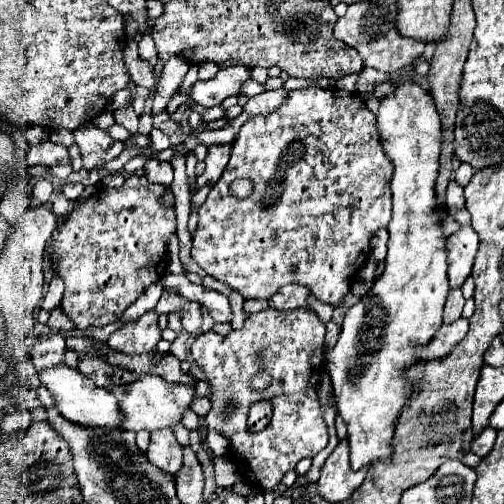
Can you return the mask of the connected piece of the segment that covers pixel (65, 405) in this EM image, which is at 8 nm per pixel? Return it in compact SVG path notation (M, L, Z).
M60 363L56 367L42 369L40 381L54 397L54 405L62 417L66 417L74 423L80 423L80 425L102 425L102 427L116 427L116 429L120 427L122 415L118 411L118 401L114 399L114 395L104 387L96 387L94 381L90 377L82 375L80 371Z

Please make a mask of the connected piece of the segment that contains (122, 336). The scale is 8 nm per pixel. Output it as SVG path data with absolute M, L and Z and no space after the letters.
M146 311L140 319L128 321L120 329L116 329L108 339L108 345L110 349L126 355L144 355L152 353L160 339L158 313Z

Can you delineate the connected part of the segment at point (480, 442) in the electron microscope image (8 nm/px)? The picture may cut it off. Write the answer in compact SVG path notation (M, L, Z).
M486 427L484 431L480 431L480 433L472 439L470 451L476 453L478 457L486 457L486 455L492 451L494 441L496 441L496 431L494 431L492 427Z

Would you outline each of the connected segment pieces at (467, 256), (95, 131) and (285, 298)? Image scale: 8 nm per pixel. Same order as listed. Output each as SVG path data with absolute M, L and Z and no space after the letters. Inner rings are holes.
M462 225L446 239L448 279L450 287L460 287L472 271L474 255L478 249L478 235L470 225Z
M92 123L78 127L74 131L74 137L76 137L76 145L80 147L82 165L88 171L104 167L104 163L118 157L124 149L122 141L114 141L106 131L94 127Z
M286 285L282 287L272 299L270 299L270 307L274 309L296 309L296 307L306 307L306 295L310 291L306 291L306 287L302 285Z

